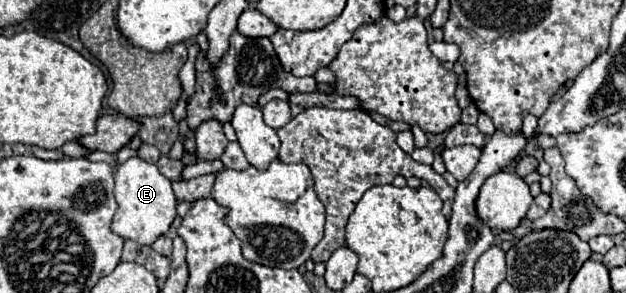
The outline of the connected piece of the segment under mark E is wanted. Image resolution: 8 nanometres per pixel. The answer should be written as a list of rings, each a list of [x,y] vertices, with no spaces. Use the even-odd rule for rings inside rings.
[[[139,157],[127,159],[115,171],[115,199],[117,199],[117,213],[111,223],[111,231],[123,239],[137,241],[141,245],[153,245],[157,237],[165,235],[177,217],[177,199],[171,189],[171,181],[163,177],[153,163],[145,163]]]

